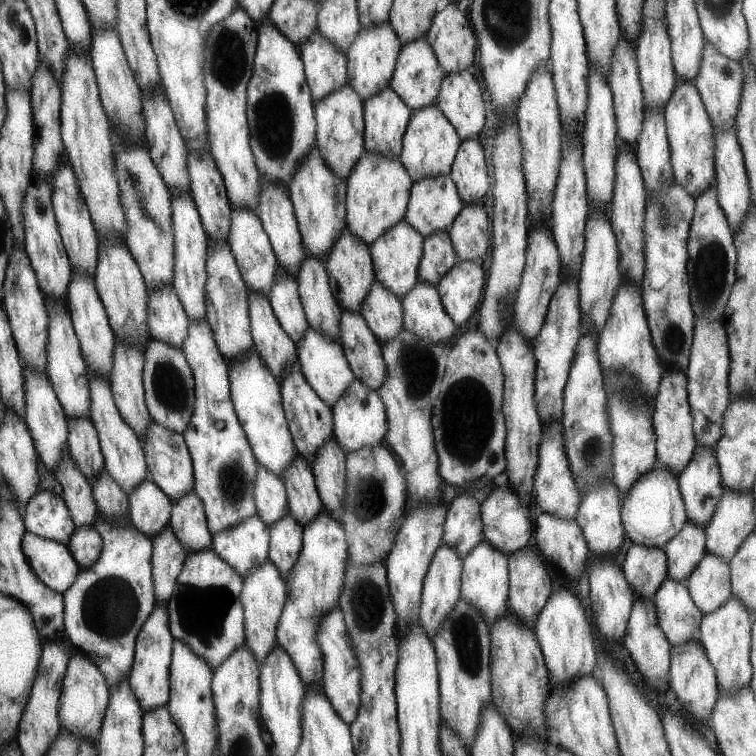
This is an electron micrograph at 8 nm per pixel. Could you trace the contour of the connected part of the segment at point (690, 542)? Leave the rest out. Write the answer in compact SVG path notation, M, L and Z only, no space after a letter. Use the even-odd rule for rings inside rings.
M687 520L681 530L669 538L669 542L665 542L663 550L667 563L666 578L685 583L705 554L704 528L693 526Z

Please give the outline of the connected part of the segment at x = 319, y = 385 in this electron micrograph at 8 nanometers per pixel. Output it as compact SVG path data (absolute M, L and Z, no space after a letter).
M307 327L307 330L301 336L301 340L297 340L295 343L295 352L305 382L323 400L323 404L326 404L329 408L333 408L333 404L335 404L337 398L355 380L353 372L349 370L349 365L343 354L341 345L338 342L333 342L329 336L323 336L317 330Z

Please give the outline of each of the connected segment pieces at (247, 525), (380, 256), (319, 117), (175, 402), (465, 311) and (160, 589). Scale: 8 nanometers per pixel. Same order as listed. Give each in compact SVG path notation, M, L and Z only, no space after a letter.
M257 513L235 522L229 530L219 530L210 536L213 552L225 560L239 578L268 559L269 530Z
M403 218L368 246L375 280L381 282L381 286L385 286L387 290L391 290L399 300L417 284L417 267L422 255L422 246L423 237Z
M347 83L341 88L333 90L331 94L327 94L325 98L321 98L321 102L315 102L313 114L315 114L313 118L315 118L317 152L321 154L325 166L329 166L329 170L337 174L337 178L347 180L347 174L351 172L351 168L355 166L359 156L364 153L364 116L361 98Z
M150 339L143 351L142 386L144 402L150 418L159 426L165 426L177 434L183 434L189 426L189 418L195 406L193 374L183 353L175 346Z
M456 262L445 276L441 276L436 289L441 304L456 327L463 326L475 311L483 294L483 270L480 262Z
M171 525L157 532L151 541L151 574L155 602L167 604L173 592L177 574L185 562L187 552L175 538Z

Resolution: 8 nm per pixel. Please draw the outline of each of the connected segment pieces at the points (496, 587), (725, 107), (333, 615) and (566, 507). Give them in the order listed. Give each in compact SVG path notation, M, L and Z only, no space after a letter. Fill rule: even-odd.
M485 539L478 542L469 550L469 554L462 560L462 569L460 574L460 597L475 606L481 612L481 618L487 622L490 627L501 614L508 612L508 568L506 556L503 556L499 550L493 550Z
M705 41L703 52L701 53L701 62L699 62L699 70L697 71L697 76L692 81L709 115L714 132L735 128L735 114L737 114L741 86L743 86L740 64L725 58L725 56L721 56L709 42Z
M338 608L329 610L325 618L317 620L317 634L313 638L321 650L321 660L323 660L323 678L321 679L323 694L329 700L335 714L345 724L351 724L357 718L357 708L359 708L359 668L353 652L353 642L347 634L343 614Z
M551 420L549 424L541 425L541 440L537 444L537 468L533 476L533 491L535 491L534 500L543 514L551 514L563 520L575 520L579 498L573 476L569 472L559 420Z

